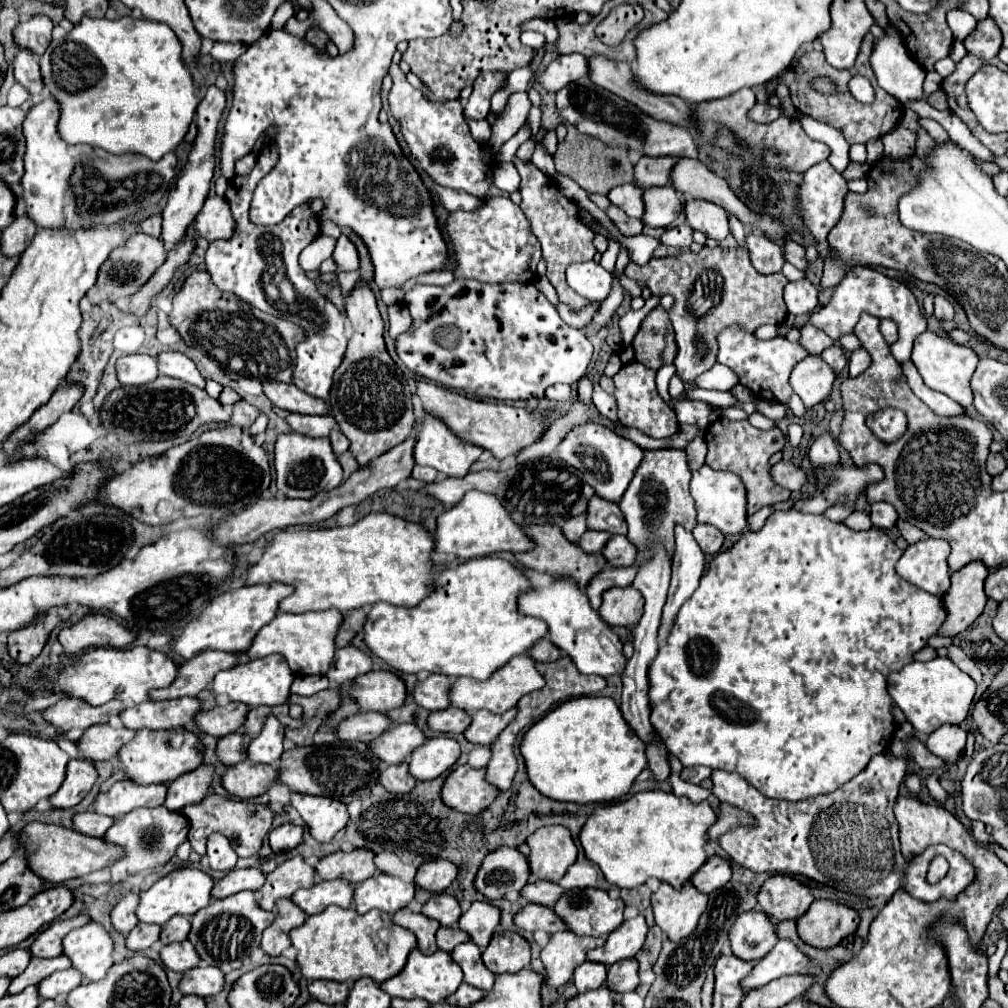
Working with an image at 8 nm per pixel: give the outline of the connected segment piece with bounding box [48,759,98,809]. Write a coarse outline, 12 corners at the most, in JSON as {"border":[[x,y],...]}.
{"border":[[84,759],[68,763],[62,787],[48,799],[72,809],[92,789],[98,773]]}

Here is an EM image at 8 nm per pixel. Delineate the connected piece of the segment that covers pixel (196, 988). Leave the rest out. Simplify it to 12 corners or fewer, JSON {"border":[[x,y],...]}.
{"border":[[198,965],[184,973],[182,995],[212,997],[222,991],[224,973]]}

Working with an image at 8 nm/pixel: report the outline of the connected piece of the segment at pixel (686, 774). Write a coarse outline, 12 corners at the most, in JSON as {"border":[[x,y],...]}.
{"border":[[710,767],[682,769],[684,781],[700,783],[712,773]]}

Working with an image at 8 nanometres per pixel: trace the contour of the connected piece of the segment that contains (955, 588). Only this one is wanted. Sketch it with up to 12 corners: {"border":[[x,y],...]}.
{"border":[[980,561],[950,575],[942,595],[942,637],[954,637],[982,613],[988,569]]}

